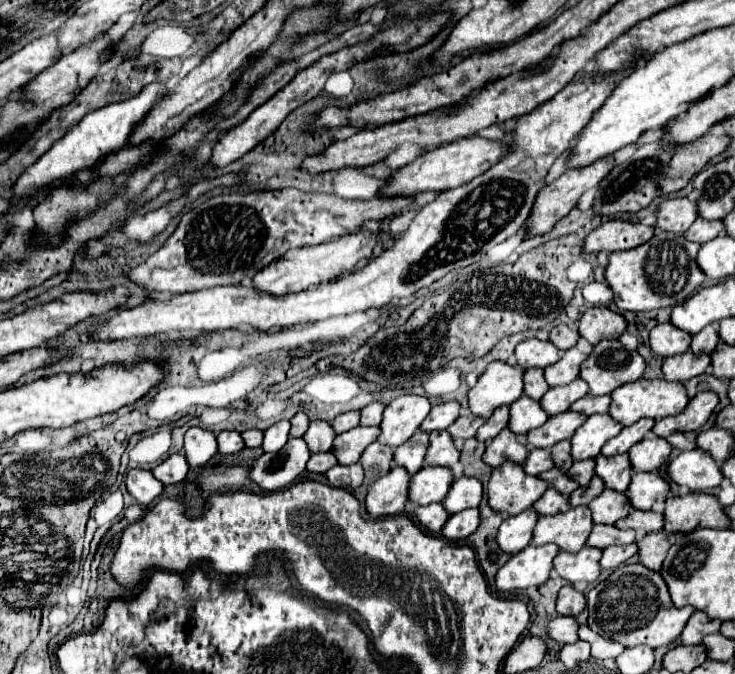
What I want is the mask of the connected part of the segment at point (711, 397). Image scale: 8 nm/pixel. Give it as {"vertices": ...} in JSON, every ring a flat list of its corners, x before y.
{"vertices":[[705,391,705,393,697,393,693,399,689,399,687,407,675,415,675,417,665,417,661,421,657,421,653,425,653,433,657,437,667,437,675,431,687,433,687,431,699,431,707,419,711,417,715,405,719,403,717,395,713,391]]}

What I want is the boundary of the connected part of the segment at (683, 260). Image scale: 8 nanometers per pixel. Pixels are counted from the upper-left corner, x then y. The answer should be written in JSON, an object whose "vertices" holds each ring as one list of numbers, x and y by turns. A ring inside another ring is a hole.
{"vertices":[[661,231,633,251,609,255,605,281,613,291,615,305,621,311,651,311,683,303,705,281,705,275,701,275,699,267,695,265,699,247,699,243,689,243,681,235,669,235]]}

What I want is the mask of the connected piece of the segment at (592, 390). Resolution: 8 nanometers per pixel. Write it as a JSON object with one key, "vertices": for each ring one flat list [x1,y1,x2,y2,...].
{"vertices":[[605,339,593,347,579,367,579,379,589,385,589,395,609,395,613,387,637,381,645,361,637,351,625,349,619,339]]}

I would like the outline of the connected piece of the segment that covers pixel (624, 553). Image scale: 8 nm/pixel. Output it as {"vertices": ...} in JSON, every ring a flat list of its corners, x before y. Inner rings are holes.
{"vertices":[[635,543,625,545,625,547,607,547,601,557,601,569,615,569,635,553,637,553]]}

